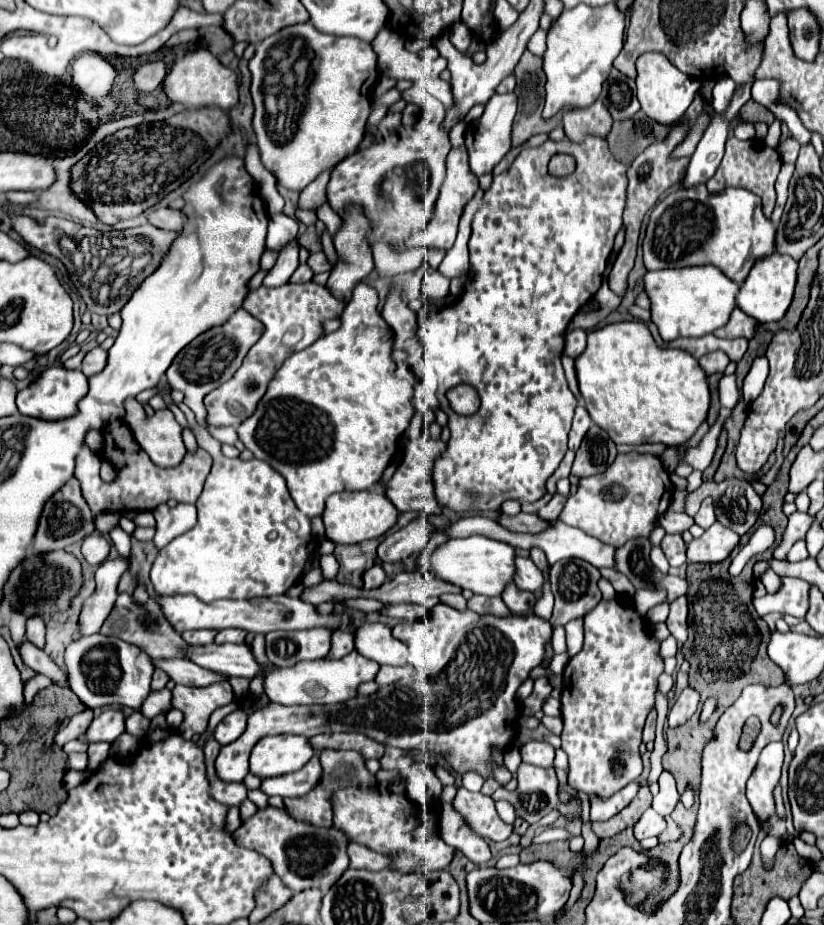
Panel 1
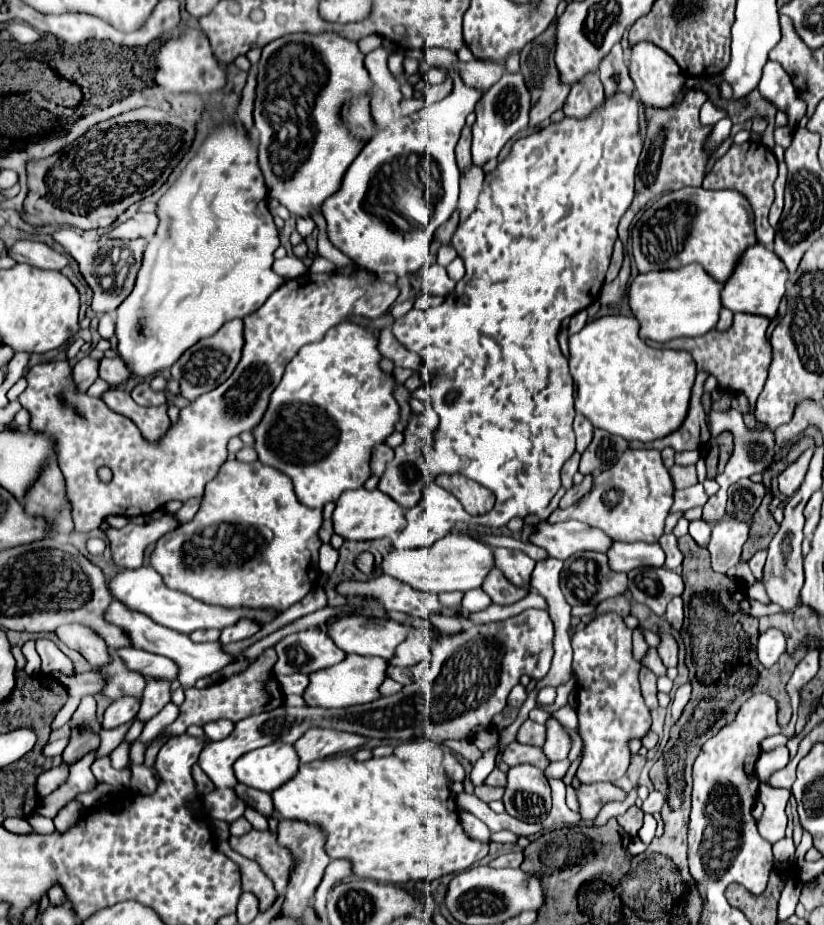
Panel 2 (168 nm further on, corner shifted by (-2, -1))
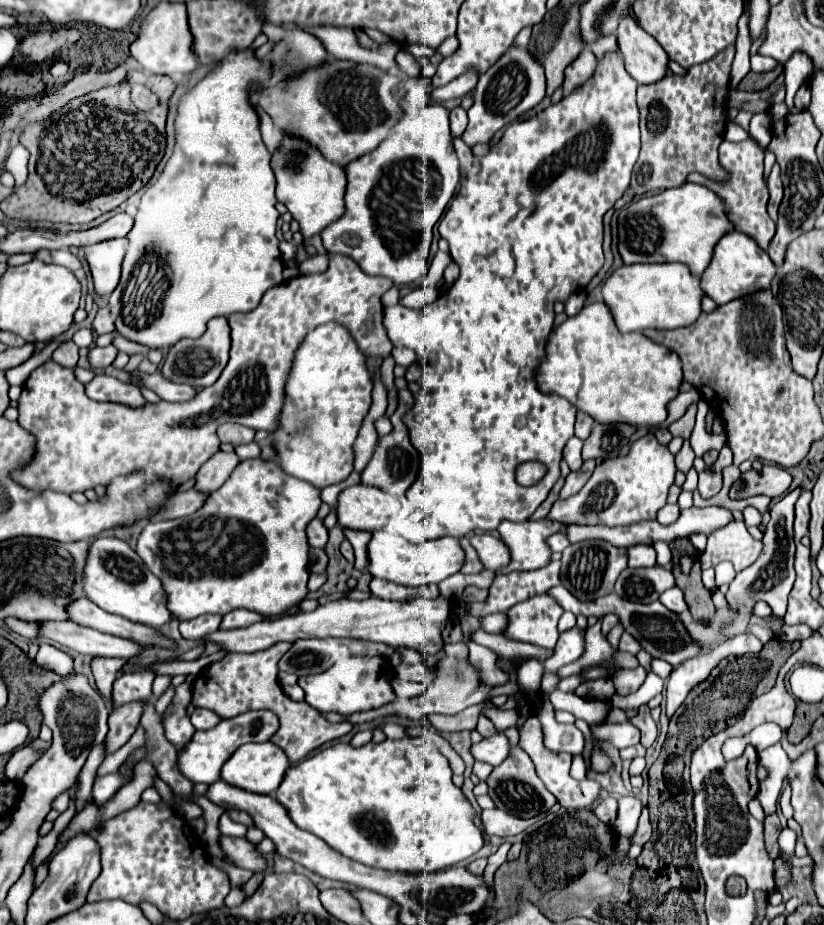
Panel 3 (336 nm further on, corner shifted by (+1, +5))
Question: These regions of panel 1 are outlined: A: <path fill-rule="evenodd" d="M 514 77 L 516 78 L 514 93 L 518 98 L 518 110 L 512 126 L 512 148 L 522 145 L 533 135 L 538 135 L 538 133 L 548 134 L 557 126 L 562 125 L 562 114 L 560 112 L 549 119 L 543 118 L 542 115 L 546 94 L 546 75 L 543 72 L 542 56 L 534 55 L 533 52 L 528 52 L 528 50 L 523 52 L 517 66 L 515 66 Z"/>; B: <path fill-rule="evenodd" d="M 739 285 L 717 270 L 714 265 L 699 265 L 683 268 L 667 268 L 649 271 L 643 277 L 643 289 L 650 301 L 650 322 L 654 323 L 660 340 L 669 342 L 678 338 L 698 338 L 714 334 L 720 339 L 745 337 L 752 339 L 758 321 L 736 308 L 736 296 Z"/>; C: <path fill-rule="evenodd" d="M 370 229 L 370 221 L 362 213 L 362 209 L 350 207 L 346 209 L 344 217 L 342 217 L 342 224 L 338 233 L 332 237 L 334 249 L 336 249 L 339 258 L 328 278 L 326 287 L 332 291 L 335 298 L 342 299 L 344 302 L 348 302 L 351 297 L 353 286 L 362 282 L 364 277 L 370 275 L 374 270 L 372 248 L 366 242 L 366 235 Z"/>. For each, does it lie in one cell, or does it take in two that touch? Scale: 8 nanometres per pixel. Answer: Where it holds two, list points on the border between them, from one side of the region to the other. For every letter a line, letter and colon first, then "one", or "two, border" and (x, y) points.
A: one
B: two, border (735, 307), (725, 323), (719, 326), (713, 333)
C: one

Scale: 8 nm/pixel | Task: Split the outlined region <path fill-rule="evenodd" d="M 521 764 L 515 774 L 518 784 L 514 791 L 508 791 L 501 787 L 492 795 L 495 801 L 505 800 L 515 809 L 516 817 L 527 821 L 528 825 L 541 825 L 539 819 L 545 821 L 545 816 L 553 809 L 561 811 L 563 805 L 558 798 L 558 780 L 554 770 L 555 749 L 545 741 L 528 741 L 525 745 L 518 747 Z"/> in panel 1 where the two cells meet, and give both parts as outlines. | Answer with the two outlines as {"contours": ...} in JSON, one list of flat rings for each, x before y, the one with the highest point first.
{"contours":[[[528,741,518,747,522,763,542,769,554,768,555,749,545,741]],[[522,763,515,774,518,784,514,791,508,791,507,788,501,787,492,795,495,801,505,800,512,805,515,809,516,817,527,821,528,825,541,825,539,819,545,821,545,816,553,809,561,811,563,805,558,798,558,780,556,777,556,771,554,768,542,769,536,767,536,765,530,765,529,763]]]}

